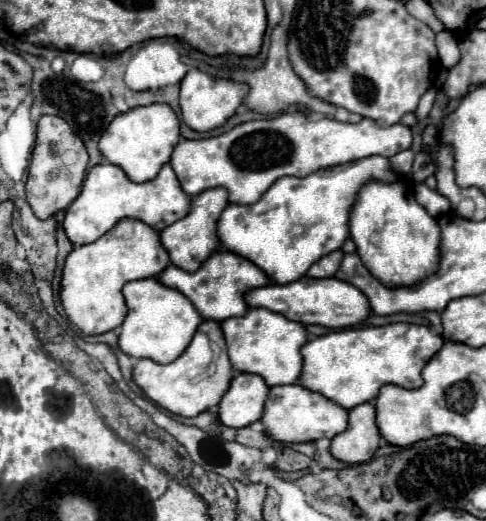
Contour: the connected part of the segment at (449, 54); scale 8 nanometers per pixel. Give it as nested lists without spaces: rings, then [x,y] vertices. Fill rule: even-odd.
[[[441,31],[437,33],[437,51],[443,67],[455,67],[461,59],[459,53],[459,37],[453,35],[451,31]]]

